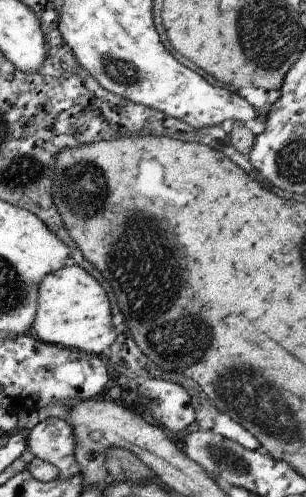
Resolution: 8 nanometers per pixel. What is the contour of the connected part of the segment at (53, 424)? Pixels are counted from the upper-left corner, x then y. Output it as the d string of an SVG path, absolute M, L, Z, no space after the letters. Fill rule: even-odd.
M55 417L40 421L28 435L27 448L35 457L55 465L59 480L67 480L80 473L80 465L74 456L75 446L71 424Z

